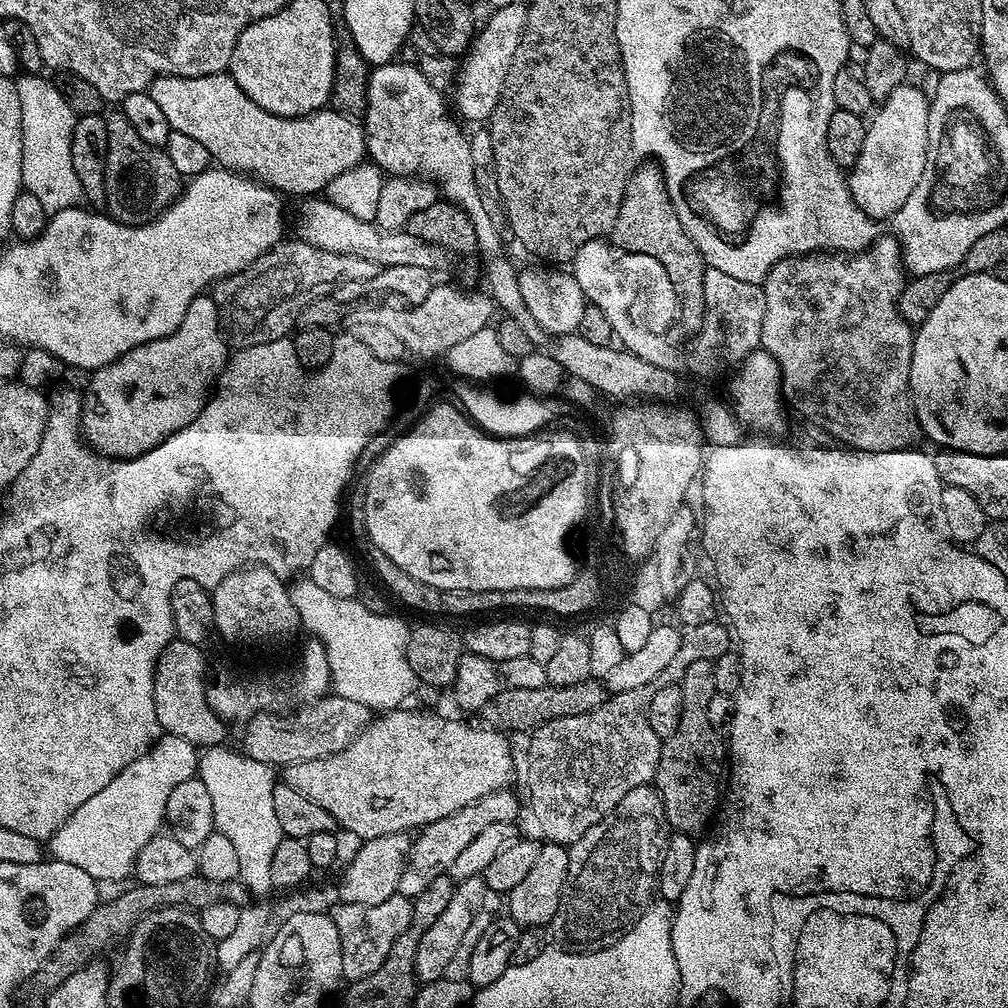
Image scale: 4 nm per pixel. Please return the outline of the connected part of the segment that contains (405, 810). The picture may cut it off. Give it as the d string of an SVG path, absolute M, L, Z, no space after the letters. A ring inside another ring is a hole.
M401 706L391 710L384 710L375 718L369 720L367 726L363 728L340 752L334 752L329 756L322 756L317 760L307 760L306 762L294 762L293 764L283 765L283 783L289 784L293 790L302 793L310 802L318 802L322 810L326 810L336 819L337 825L341 829L345 828L348 832L360 836L361 841L370 838L382 838L382 834L394 834L395 832L408 832L423 829L425 824L438 822L467 804L475 804L478 798L482 798L491 792L498 792L509 787L508 779L512 776L512 748L508 745L509 737L505 733L491 727L479 726L475 728L472 724L463 724L460 720L447 720L444 716L435 716L432 712L411 712L408 706Z

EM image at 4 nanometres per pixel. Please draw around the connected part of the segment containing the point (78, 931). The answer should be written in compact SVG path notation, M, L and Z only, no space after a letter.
M199 874L190 878L182 878L182 882L166 882L166 886L157 884L137 883L136 888L128 888L121 896L113 900L97 903L96 909L86 917L77 928L67 932L66 935L54 946L52 953L42 962L42 966L29 980L23 980L20 987L16 989L14 998L22 1000L47 1000L59 984L66 982L70 974L74 974L79 968L84 967L99 954L103 948L116 944L125 939L131 933L132 928L138 923L147 912L153 912L156 908L165 906L183 906L189 910L201 910L204 907L212 906L220 901L228 901L235 905L243 905L243 900L250 896L247 888L240 879L230 882L214 882L210 878Z

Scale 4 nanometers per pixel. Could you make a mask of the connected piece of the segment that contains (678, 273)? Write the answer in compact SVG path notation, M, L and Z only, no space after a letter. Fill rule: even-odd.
M655 163L645 164L648 164L645 168L637 167L624 184L618 218L614 218L612 223L611 243L623 252L637 252L656 258L673 282L674 294L679 300L679 315L699 318L704 315L704 259L700 256L697 241L688 237L688 232L680 221L681 213L672 207L672 199L668 197L668 188L664 185L664 173Z

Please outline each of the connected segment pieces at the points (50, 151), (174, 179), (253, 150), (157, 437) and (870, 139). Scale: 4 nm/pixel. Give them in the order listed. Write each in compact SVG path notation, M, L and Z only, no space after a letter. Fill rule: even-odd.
M20 74L14 83L22 110L23 191L34 194L50 214L77 207L84 200L82 182L74 174L74 158L70 158L70 138L77 116L66 106L66 98L58 94L58 86L44 74Z
M123 111L107 113L106 154L104 155L104 177L106 194L104 204L107 215L119 224L144 224L155 220L171 206L182 191L182 177L174 170L164 148L150 146L130 126Z
M219 72L198 78L185 76L155 76L147 87L150 98L166 114L166 122L174 131L181 131L187 137L202 142L217 165L233 172L247 174L261 184L276 189L277 193L289 192L292 196L308 198L323 193L331 180L338 178L342 170L350 170L365 159L363 127L353 117L335 110L311 112L308 116L279 116L270 114L258 106L234 82L228 72Z
M211 295L196 296L173 332L152 340L149 344L138 346L91 373L92 400L85 399L82 404L82 432L88 447L102 456L118 460L132 460L135 456L154 450L154 446L158 446L178 430L190 426L190 422L198 418L214 381L224 371L224 365L229 359L230 348L222 335L216 303Z
M912 83L894 88L871 115L858 161L847 175L855 204L872 220L891 219L921 181L927 161L929 97Z

